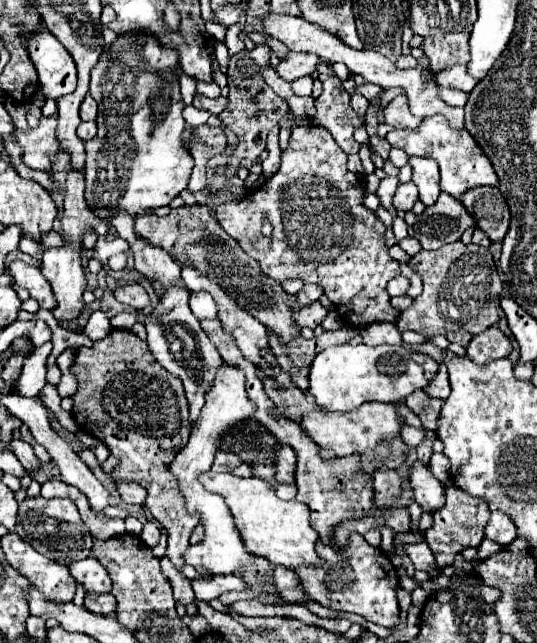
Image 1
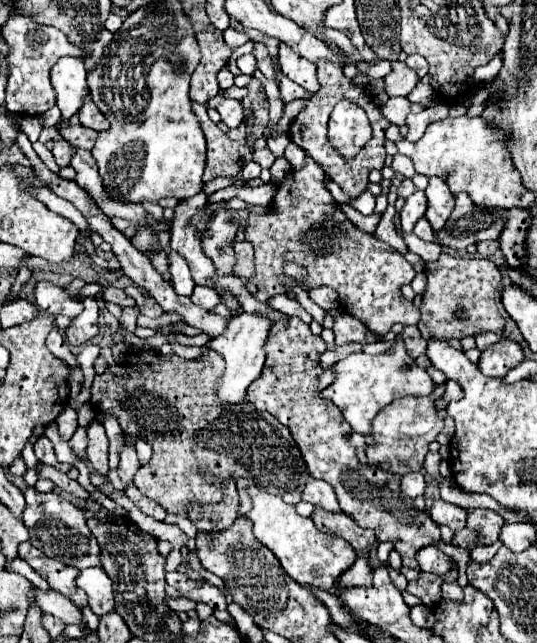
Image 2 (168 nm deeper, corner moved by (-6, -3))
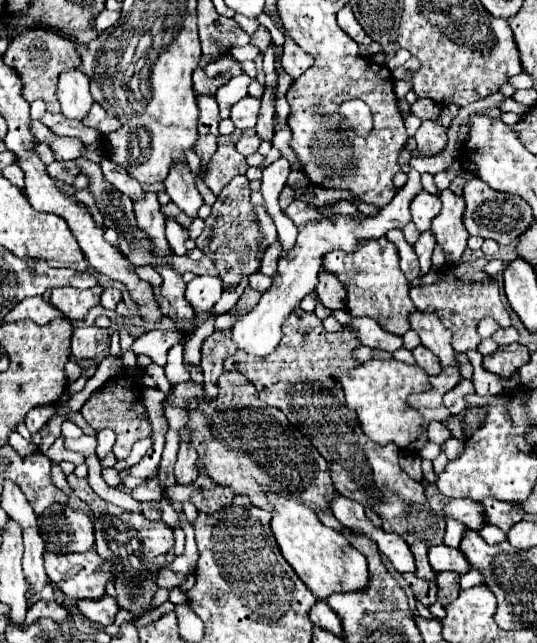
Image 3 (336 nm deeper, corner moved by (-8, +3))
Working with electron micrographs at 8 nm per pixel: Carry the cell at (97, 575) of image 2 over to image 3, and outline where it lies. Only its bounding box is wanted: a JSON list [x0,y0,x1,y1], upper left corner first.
[76,595,118,625]

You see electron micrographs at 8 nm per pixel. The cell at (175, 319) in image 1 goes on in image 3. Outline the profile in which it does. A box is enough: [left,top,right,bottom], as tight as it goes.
[166,219,188,255]

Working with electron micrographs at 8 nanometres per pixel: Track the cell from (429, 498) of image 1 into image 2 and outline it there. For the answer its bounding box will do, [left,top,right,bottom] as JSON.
[428,499,468,531]

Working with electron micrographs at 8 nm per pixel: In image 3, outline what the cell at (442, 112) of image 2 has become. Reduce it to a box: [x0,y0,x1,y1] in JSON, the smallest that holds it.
[414,121,448,157]

